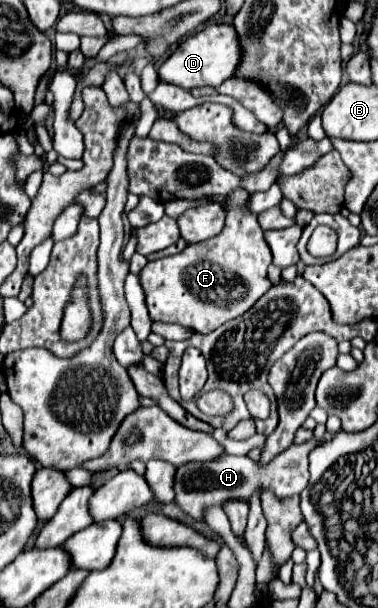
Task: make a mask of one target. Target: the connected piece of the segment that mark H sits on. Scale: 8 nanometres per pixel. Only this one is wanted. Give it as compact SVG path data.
M309 439L303 445L293 443L291 447L287 447L279 455L275 455L269 463L253 461L247 455L237 457L237 455L229 455L229 453L223 453L211 461L189 461L189 463L177 467L177 471L175 471L175 479L173 479L175 503L179 505L179 509L185 515L193 517L195 521L203 521L205 509L223 507L227 501L233 501L233 499L241 499L241 501L249 503L253 493L271 491L281 499L299 495L307 487L307 481L309 481L307 455L315 445L317 445L315 439Z

